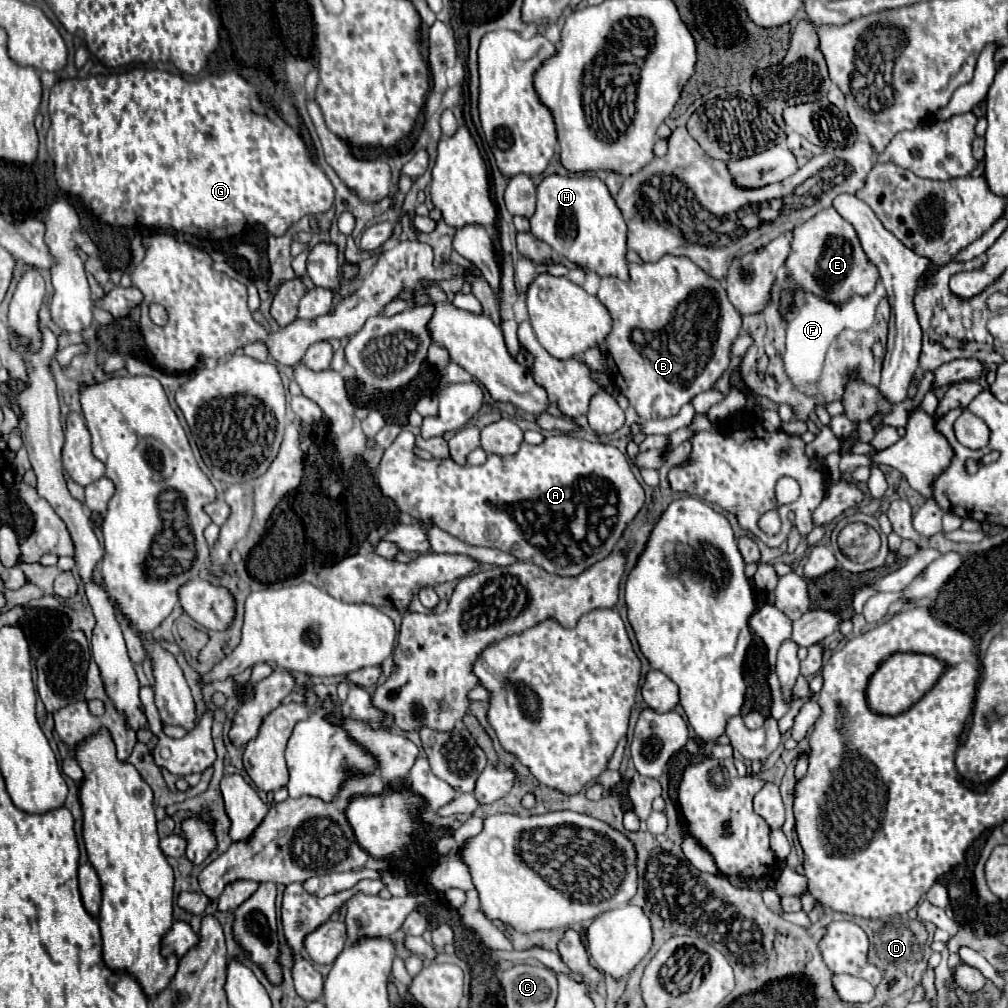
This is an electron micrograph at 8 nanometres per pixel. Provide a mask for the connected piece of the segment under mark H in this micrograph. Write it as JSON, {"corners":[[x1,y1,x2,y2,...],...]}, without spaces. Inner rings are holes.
{"corners":[[549,175,537,187,537,209,531,217,531,233,545,241,557,255,587,267,599,277,629,279,627,273,627,225,605,183,591,175]]}

